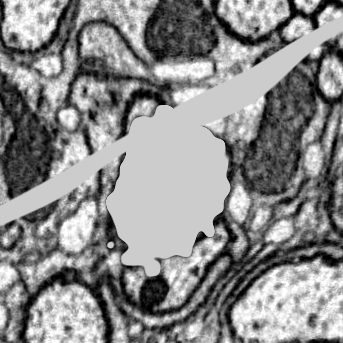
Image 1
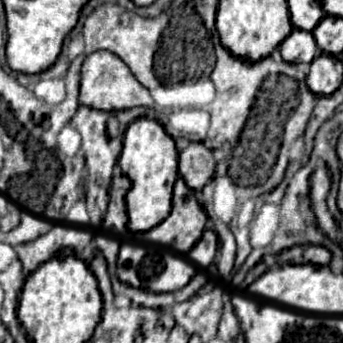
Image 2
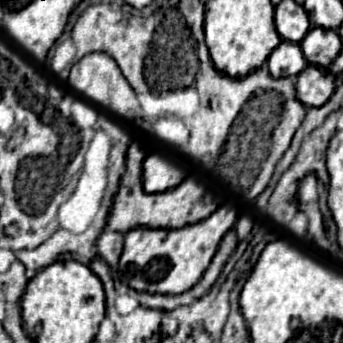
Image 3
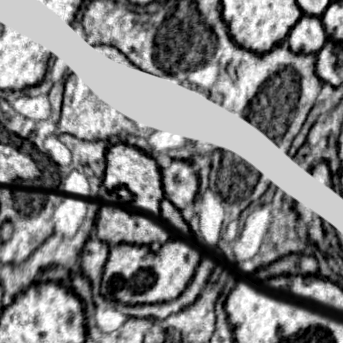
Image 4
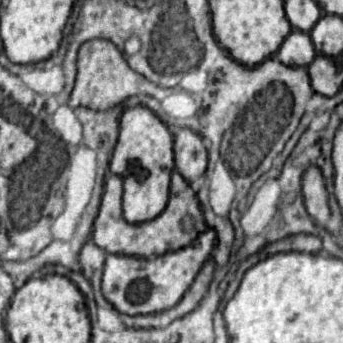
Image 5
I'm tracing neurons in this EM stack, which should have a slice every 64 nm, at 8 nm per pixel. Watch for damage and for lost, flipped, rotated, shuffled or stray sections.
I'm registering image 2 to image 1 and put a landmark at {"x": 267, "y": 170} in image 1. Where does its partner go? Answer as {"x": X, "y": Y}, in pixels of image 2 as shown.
{"x": 253, "y": 162}

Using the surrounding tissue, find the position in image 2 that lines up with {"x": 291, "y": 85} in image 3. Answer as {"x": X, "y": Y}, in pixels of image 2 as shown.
{"x": 302, "y": 76}

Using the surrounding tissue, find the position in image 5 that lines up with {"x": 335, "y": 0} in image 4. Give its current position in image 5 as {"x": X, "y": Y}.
{"x": 325, "y": 13}

